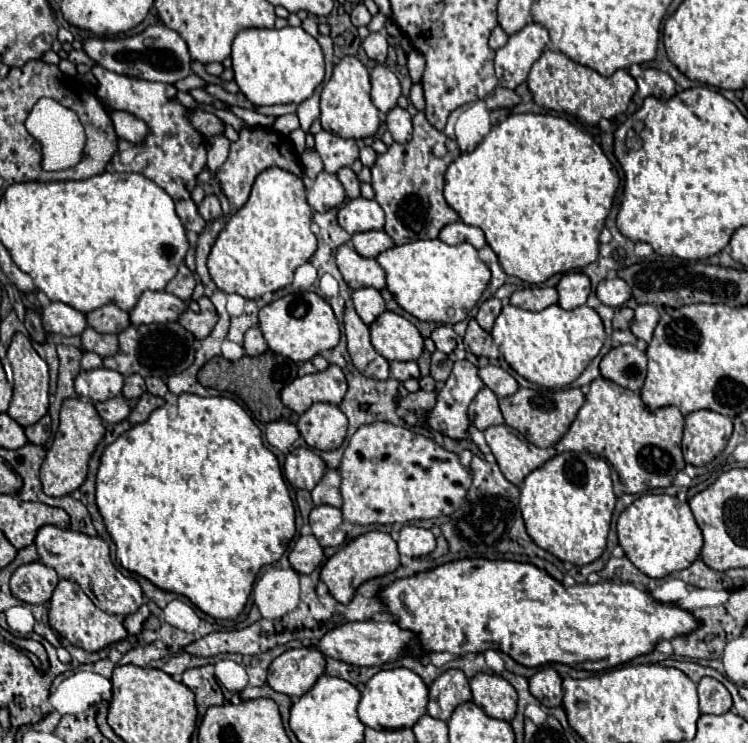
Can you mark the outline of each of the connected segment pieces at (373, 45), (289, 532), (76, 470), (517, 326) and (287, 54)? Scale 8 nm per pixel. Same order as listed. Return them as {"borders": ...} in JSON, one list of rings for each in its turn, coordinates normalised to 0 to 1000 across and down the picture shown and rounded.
{"borders":[[[[499,43],[499,46],[493,46],[493,48],[485,54],[485,65],[488,65],[488,70],[491,70],[491,75],[493,75],[496,81],[512,86],[515,78],[517,78],[517,65],[520,65],[517,48],[515,48],[512,43]]],[[[242,530],[237,536],[237,555],[231,546],[221,544],[215,549],[205,552],[194,568],[178,571],[167,584],[162,584],[151,598],[146,598],[138,606],[128,639],[127,669],[131,686],[140,703],[140,711],[154,729],[156,756],[167,767],[194,775],[215,794],[226,794],[226,797],[250,802],[266,821],[271,821],[274,826],[293,832],[293,834],[317,832],[322,826],[322,821],[328,818],[330,805],[336,799],[344,770],[352,762],[370,756],[378,748],[378,743],[386,738],[386,729],[394,719],[394,686],[392,686],[392,676],[386,670],[386,659],[378,646],[376,627],[373,627],[368,611],[360,603],[354,603],[349,579],[341,573],[336,560],[311,536],[301,536],[301,533],[271,536],[263,530]]],[[[106,536],[84,541],[76,584],[55,624],[55,649],[57,649],[57,662],[63,668],[87,668],[111,651],[116,641],[116,622],[127,600],[138,590],[138,584],[140,584],[138,568],[132,565],[132,557],[127,555],[127,546],[122,541],[111,541]]],[[[678,409],[664,425],[656,450],[680,493],[702,511],[729,522],[753,522],[763,517],[801,476],[809,460],[806,433],[787,412],[753,417],[747,409],[737,409],[723,420],[707,420]]],[[[381,35],[376,40],[328,38],[311,54],[309,81],[320,121],[341,143],[402,140],[434,105],[429,62],[402,35]]]]}

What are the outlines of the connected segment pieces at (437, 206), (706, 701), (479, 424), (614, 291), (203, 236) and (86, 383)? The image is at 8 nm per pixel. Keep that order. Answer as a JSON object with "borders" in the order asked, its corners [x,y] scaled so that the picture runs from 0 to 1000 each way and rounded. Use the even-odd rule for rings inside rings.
{"borders":[[[[557,151],[552,156],[552,186],[544,194],[525,191],[515,207],[504,210],[504,218],[496,226],[496,250],[501,256],[501,269],[515,283],[515,312],[531,331],[552,323],[584,320],[592,304],[614,296],[611,285],[600,280],[592,266],[592,234],[614,207],[616,202],[611,191],[576,172],[568,153]],[[584,191],[592,191],[598,197],[598,207],[592,213],[579,210],[579,197]]],[[[940,913],[934,918],[934,950],[940,961],[969,961],[977,956],[977,934],[956,913]]],[[[643,522],[643,528],[632,536],[627,546],[627,563],[630,563],[630,571],[643,581],[651,579],[654,573],[675,571],[672,557],[667,552],[667,538],[654,522]]],[[[828,371],[822,374],[811,374],[803,377],[798,385],[798,401],[817,415],[828,415],[833,412],[841,401],[844,401],[844,388],[836,377],[830,377]]],[[[295,293],[277,299],[274,310],[266,315],[266,328],[263,328],[263,369],[271,382],[279,380],[279,366],[277,366],[277,345],[282,339],[282,331],[290,320],[290,315],[301,307],[301,299]]],[[[146,495],[108,498],[100,509],[100,528],[106,533],[122,536],[122,541],[138,541],[159,533],[164,522],[164,506]]]]}

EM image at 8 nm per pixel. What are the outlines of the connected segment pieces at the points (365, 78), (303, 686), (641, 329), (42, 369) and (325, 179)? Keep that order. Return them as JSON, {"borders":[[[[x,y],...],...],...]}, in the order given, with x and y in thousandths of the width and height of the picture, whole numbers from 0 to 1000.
{"borders":[[[[459,75],[448,92],[440,110],[432,116],[429,124],[429,170],[437,178],[445,178],[456,186],[491,186],[499,183],[509,167],[507,148],[496,137],[496,113],[493,113],[493,97],[491,92],[475,78],[475,75]]],[[[392,872],[370,883],[357,907],[357,918],[368,931],[389,939],[405,937],[432,907],[434,883],[421,872]]],[[[854,409],[849,415],[849,428],[844,431],[844,447],[857,458],[870,460],[870,452],[873,452],[878,433],[881,433],[878,415],[870,409]]],[[[20,450],[15,466],[9,471],[8,482],[3,486],[8,509],[17,521],[15,546],[9,557],[23,565],[28,573],[41,573],[52,568],[64,555],[66,541],[66,495],[63,487],[47,474],[41,458],[31,450]]],[[[429,231],[418,242],[416,253],[410,256],[410,272],[424,285],[437,285],[448,277],[453,277],[461,269],[461,256],[451,240],[451,234]]]]}

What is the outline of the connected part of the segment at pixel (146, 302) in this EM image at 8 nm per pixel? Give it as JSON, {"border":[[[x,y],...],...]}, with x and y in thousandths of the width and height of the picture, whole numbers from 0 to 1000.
{"border":[[[191,393],[183,404],[180,415],[172,420],[175,436],[221,436],[229,431],[237,431],[239,423],[250,415],[250,406],[239,404],[237,398],[229,398],[226,393]]]}

